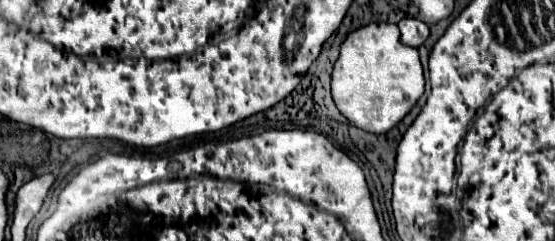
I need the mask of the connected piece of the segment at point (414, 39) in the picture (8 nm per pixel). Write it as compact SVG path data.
M405 18L397 26L401 32L401 44L407 44L411 48L419 48L429 36L427 24L423 24L421 20L415 20L415 18Z

